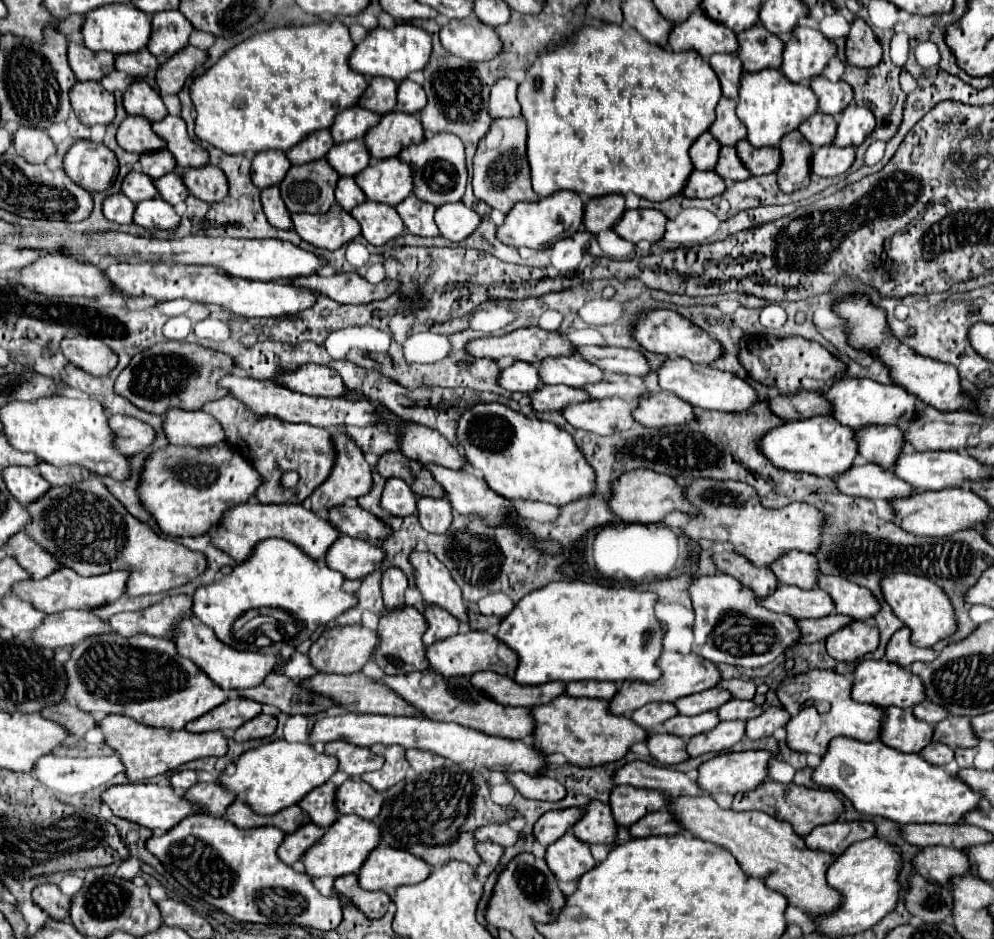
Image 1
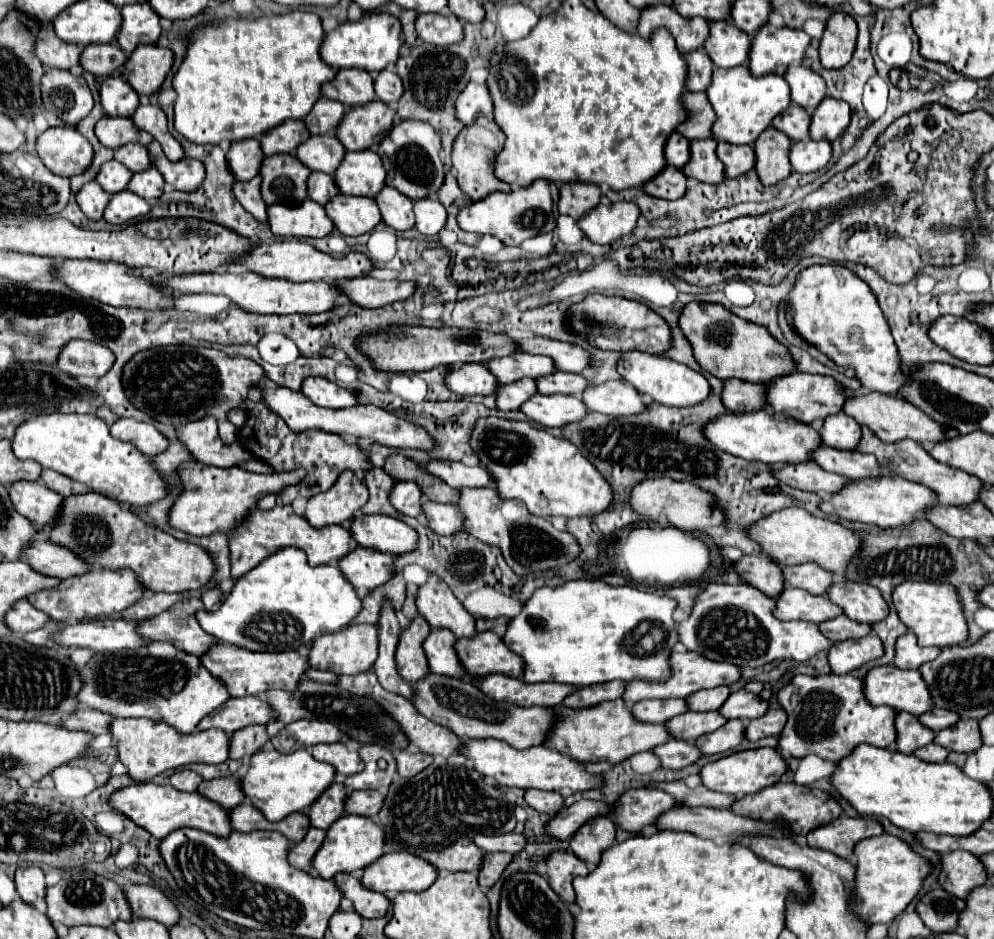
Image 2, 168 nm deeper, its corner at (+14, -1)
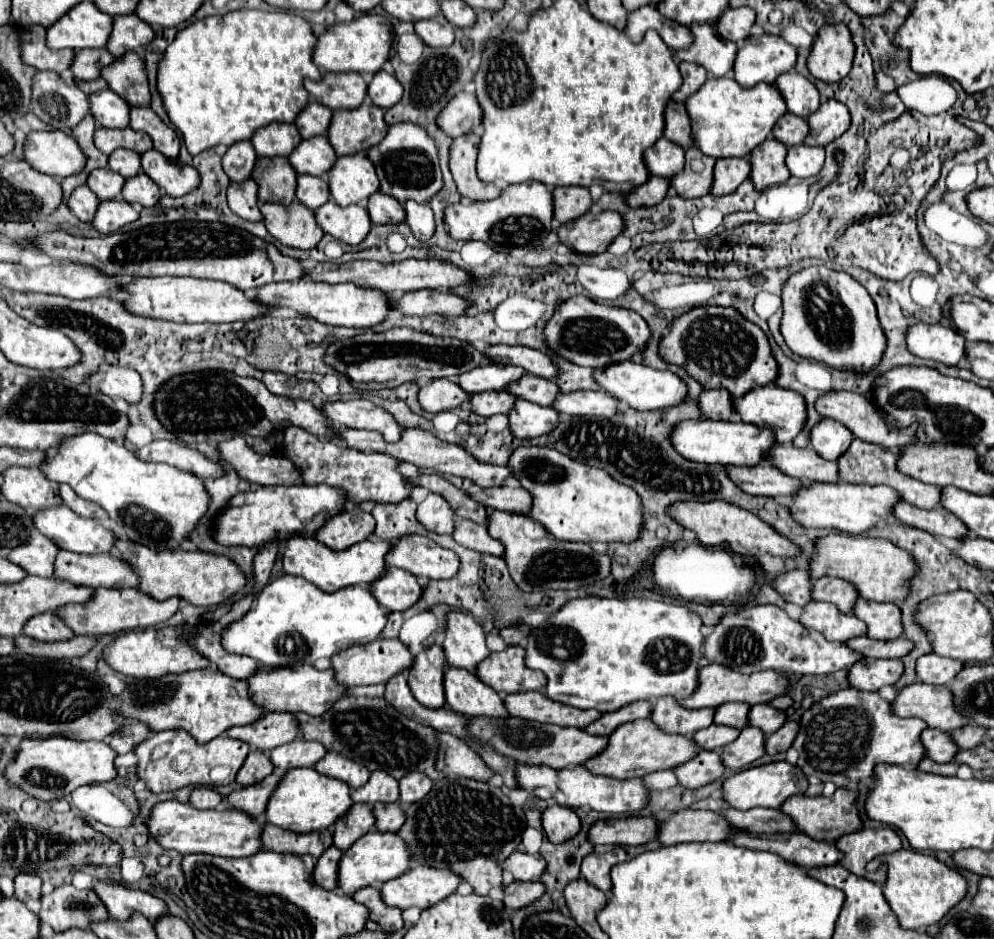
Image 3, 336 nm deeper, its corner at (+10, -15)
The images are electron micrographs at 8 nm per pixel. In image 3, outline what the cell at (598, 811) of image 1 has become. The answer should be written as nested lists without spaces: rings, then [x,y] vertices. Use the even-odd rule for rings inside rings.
[[[620,847],[620,857],[618,853],[612,849],[612,851],[594,851],[592,855],[586,855],[584,857],[584,863],[582,863],[582,869],[580,869],[580,875],[592,883],[594,887],[598,887],[600,891],[604,891],[606,895],[610,895],[610,869],[616,865],[616,863],[622,863],[626,861],[626,851],[624,847]]]

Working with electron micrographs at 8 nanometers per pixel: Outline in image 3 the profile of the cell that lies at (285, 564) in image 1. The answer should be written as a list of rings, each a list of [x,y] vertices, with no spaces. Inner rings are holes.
[[[282,575],[280,579],[268,583],[262,593],[256,597],[254,607],[238,621],[232,621],[222,631],[222,647],[230,653],[248,655],[256,661],[262,661],[268,667],[296,667],[312,665],[320,657],[332,657],[352,645],[364,645],[374,641],[386,625],[386,611],[374,601],[368,589],[364,587],[342,587],[340,591],[326,593],[308,583],[304,577]]]

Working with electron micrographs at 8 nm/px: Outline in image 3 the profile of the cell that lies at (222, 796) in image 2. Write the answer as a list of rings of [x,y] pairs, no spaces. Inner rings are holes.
[[[272,773],[268,775],[266,779],[262,779],[260,783],[254,783],[254,785],[248,785],[248,787],[242,787],[238,791],[232,791],[224,801],[232,807],[232,809],[238,809],[238,811],[244,811],[252,817],[260,817],[266,809],[266,803],[268,803],[268,795],[274,791],[276,783],[280,781],[280,773]]]

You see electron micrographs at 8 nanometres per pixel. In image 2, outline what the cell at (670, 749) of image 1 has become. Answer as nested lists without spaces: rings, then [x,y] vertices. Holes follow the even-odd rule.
[[[670,739],[668,743],[658,745],[654,753],[660,757],[664,769],[674,769],[674,771],[684,769],[702,757],[702,751],[694,743],[682,739]]]

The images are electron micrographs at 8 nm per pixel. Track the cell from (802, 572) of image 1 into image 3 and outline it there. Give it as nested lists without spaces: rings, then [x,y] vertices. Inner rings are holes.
[[[820,577],[814,581],[812,587],[812,599],[814,601],[828,601],[838,607],[838,611],[850,613],[854,601],[858,599],[858,593],[852,583],[838,579],[838,577]]]

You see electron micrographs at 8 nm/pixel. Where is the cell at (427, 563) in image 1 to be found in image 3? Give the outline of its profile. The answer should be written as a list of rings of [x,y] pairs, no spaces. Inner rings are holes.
[[[446,613],[446,639],[442,643],[446,661],[454,667],[474,671],[476,665],[490,655],[482,627],[470,613]]]

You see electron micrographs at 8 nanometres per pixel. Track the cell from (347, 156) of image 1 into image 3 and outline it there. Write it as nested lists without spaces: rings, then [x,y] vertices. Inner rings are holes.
[[[324,135],[304,139],[300,147],[296,147],[290,155],[290,163],[296,169],[296,173],[314,175],[314,177],[326,175],[334,167],[336,159],[338,157],[334,149]]]

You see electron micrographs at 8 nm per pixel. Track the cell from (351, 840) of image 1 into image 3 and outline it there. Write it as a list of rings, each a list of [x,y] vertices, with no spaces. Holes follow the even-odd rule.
[[[372,829],[368,835],[362,835],[360,841],[356,841],[348,851],[344,851],[338,865],[336,889],[352,895],[362,887],[380,887],[384,881],[402,875],[408,869],[408,859],[410,853],[406,849],[406,843],[396,833],[380,833],[378,829]]]

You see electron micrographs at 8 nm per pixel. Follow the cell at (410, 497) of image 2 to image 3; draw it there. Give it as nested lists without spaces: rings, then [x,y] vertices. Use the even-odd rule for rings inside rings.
[[[430,493],[416,509],[418,523],[432,533],[452,533],[452,523],[456,519],[450,505],[436,493]]]

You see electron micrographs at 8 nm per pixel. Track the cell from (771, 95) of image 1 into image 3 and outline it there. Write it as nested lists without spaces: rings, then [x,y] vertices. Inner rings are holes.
[[[732,77],[708,79],[704,87],[686,101],[686,109],[688,115],[692,115],[690,119],[696,147],[714,159],[748,157],[770,137],[776,119],[788,111],[776,85],[758,83],[752,89],[744,89]]]

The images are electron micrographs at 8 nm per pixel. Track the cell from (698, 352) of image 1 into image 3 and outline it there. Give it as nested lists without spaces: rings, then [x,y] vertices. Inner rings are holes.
[[[578,295],[558,305],[554,317],[544,329],[544,335],[546,343],[568,361],[584,367],[604,369],[612,363],[628,361],[636,353],[644,353],[650,339],[650,327],[638,313],[630,309],[600,305],[584,295]]]

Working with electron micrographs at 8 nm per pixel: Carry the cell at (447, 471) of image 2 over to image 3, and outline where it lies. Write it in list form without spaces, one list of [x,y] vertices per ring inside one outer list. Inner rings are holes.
[[[488,487],[480,489],[478,493],[470,493],[472,499],[478,503],[484,503],[488,509],[498,509],[498,511],[508,511],[508,513],[528,513],[530,509],[530,493],[524,491],[522,487]]]

